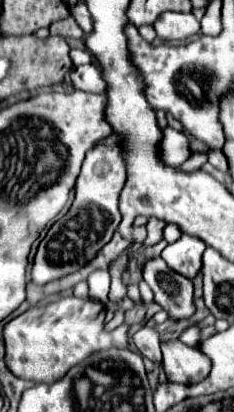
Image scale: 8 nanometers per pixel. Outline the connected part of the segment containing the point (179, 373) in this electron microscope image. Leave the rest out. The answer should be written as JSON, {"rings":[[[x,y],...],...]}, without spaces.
{"rings":[[[164,341],[162,343],[162,365],[168,381],[174,383],[198,383],[210,373],[208,357],[182,341]]]}

